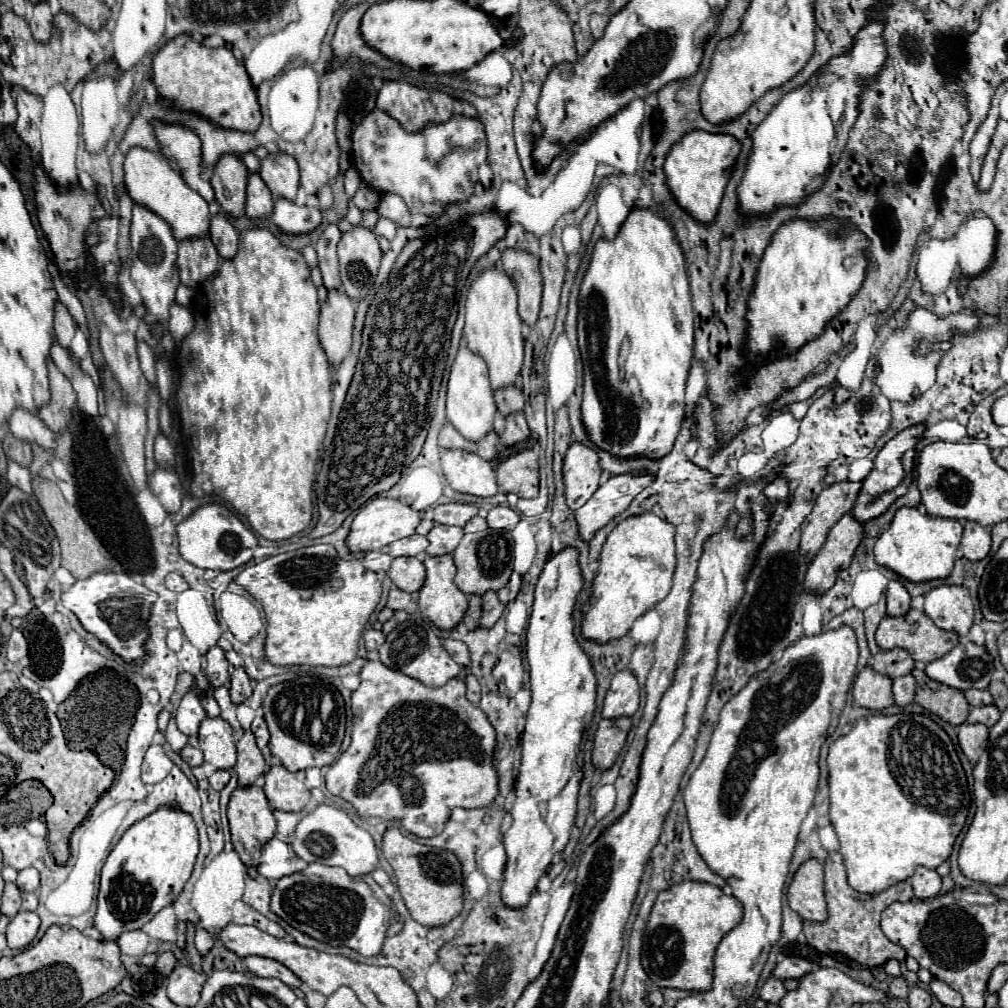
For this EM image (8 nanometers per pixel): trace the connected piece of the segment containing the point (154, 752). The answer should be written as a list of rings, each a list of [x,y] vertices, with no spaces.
[[[153,743],[147,749],[143,765],[141,765],[141,779],[143,779],[143,783],[155,785],[167,777],[171,767],[173,767],[173,761],[165,755],[163,747],[159,743]]]

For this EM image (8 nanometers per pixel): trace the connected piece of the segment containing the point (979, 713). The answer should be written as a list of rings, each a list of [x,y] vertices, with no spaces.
[[[989,705],[989,707],[973,707],[969,717],[967,717],[967,723],[983,723],[987,727],[993,727],[997,721],[999,721],[1001,713],[995,705]]]

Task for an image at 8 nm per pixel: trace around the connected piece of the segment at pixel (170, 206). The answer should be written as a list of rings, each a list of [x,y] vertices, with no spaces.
[[[133,147],[123,163],[125,169],[125,189],[133,203],[143,203],[143,207],[151,207],[155,215],[163,215],[167,223],[171,223],[171,231],[175,231],[175,239],[201,239],[209,233],[211,213],[207,209],[207,201],[193,191],[181,177],[181,171],[175,169],[169,159],[159,157],[153,151],[143,147]]]

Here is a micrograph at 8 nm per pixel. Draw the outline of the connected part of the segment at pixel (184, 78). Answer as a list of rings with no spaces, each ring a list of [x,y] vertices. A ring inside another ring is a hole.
[[[181,35],[167,43],[153,57],[153,85],[163,99],[169,99],[181,111],[199,111],[211,123],[237,131],[257,131],[261,111],[255,89],[241,61],[237,61],[229,47],[209,49],[191,35]]]

